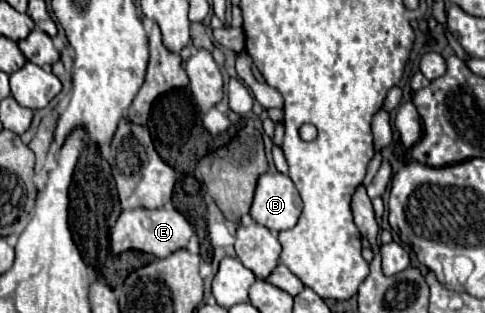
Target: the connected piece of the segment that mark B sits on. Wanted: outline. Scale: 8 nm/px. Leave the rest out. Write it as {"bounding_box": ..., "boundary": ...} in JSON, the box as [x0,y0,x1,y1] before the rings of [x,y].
{"bounding_box":[249,173,301,233],"boundary":[[[265,173],[259,177],[253,207],[249,211],[255,223],[267,227],[273,233],[281,233],[295,227],[301,209],[301,197],[289,175]]]}

